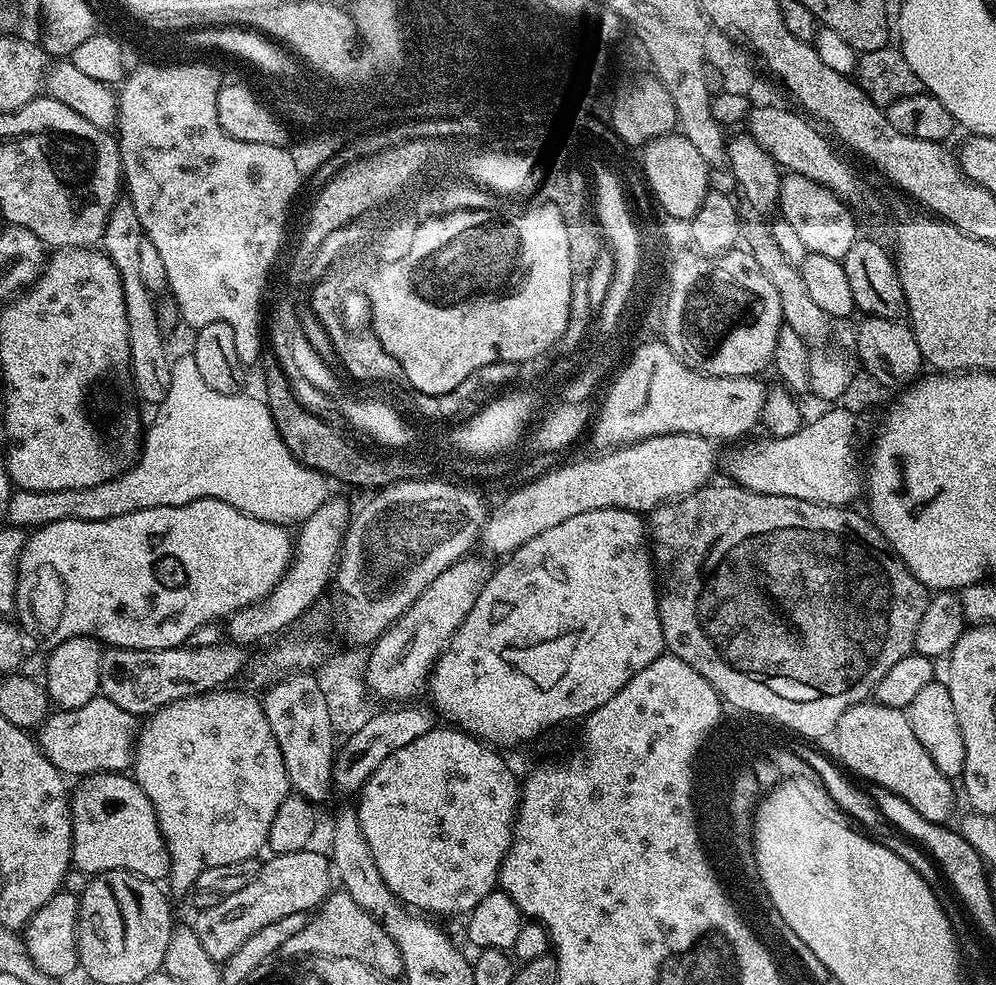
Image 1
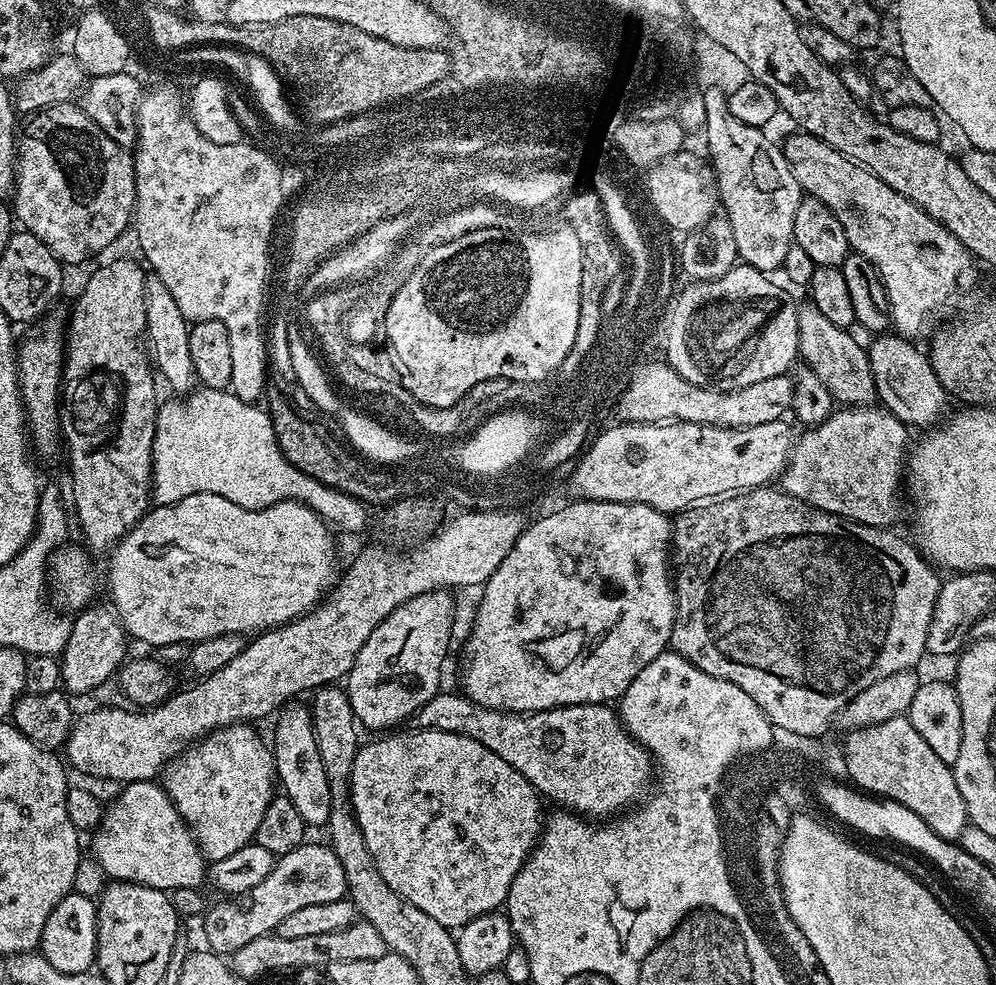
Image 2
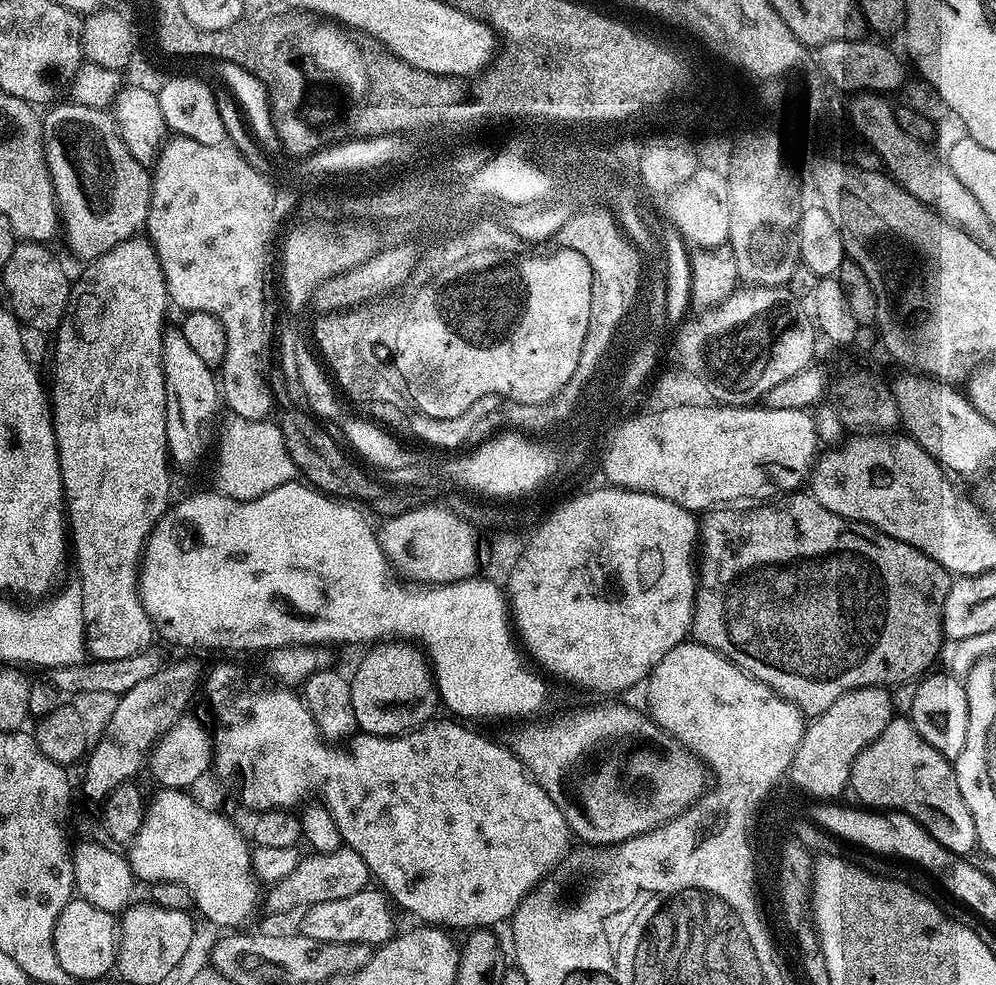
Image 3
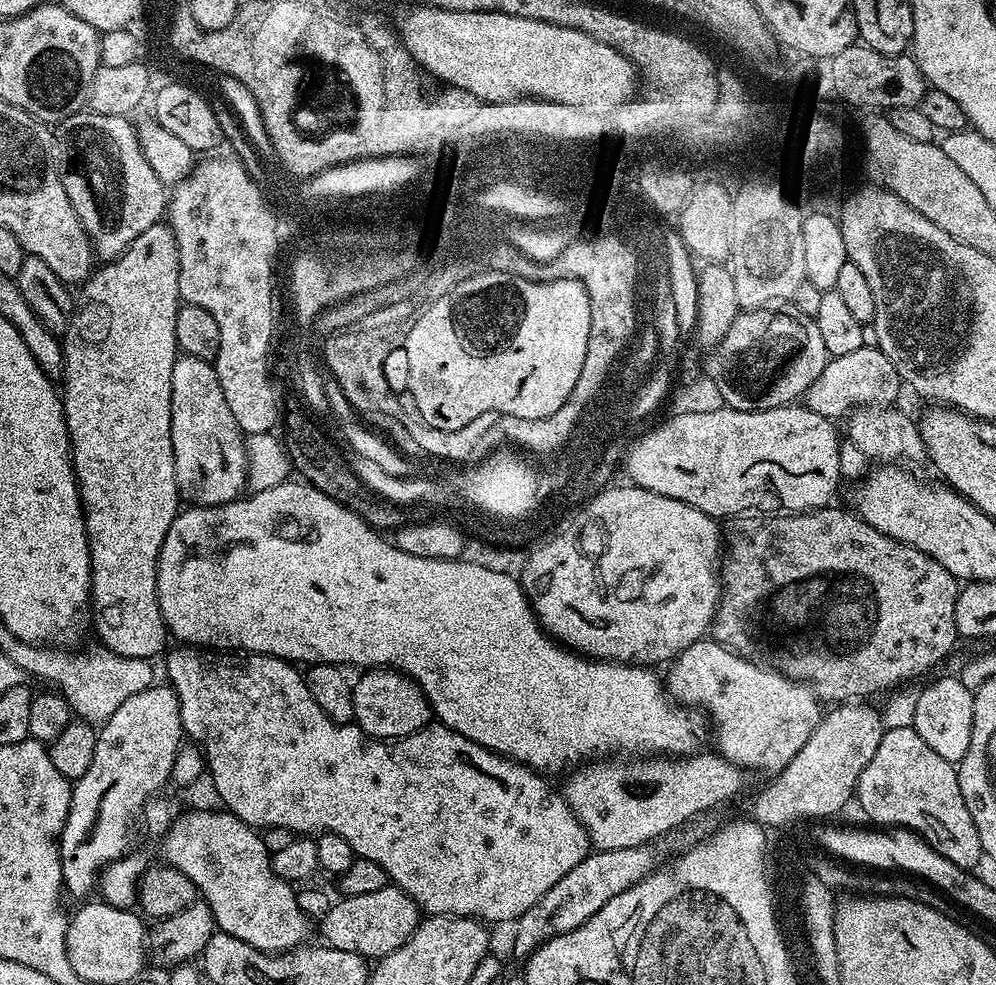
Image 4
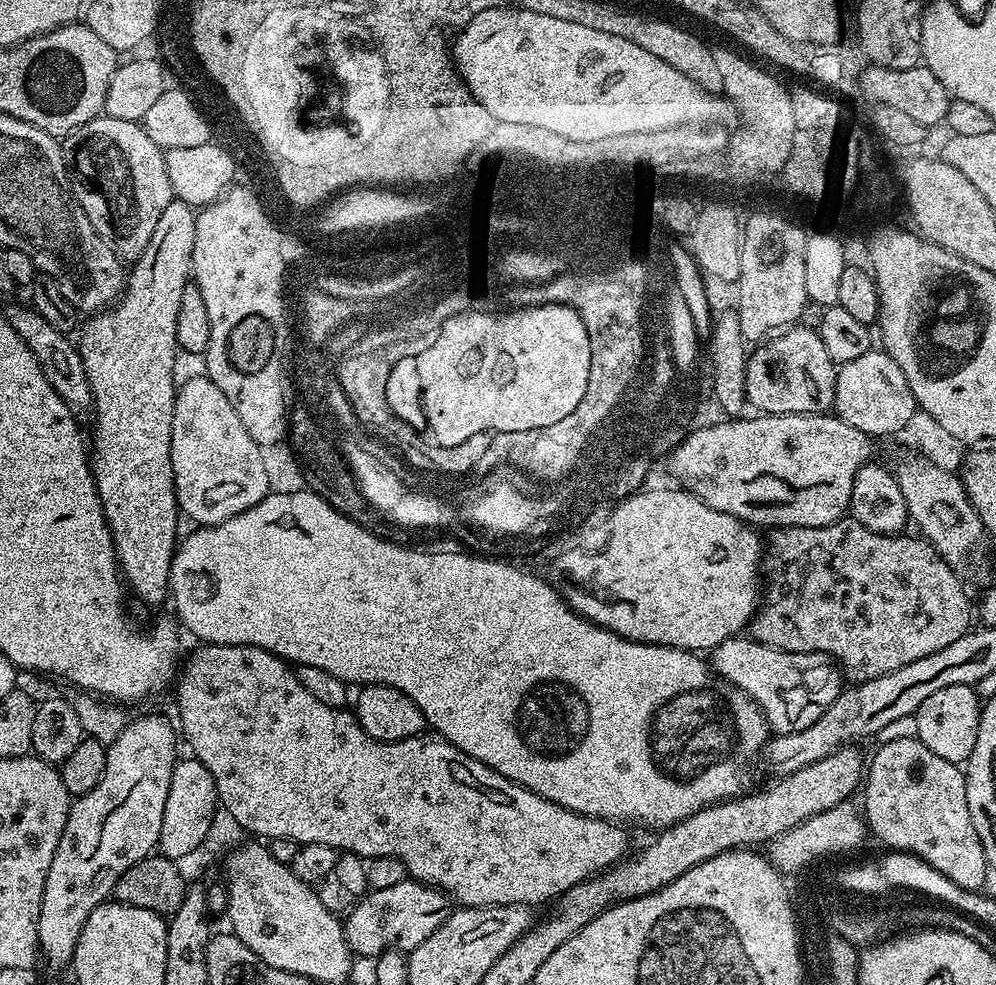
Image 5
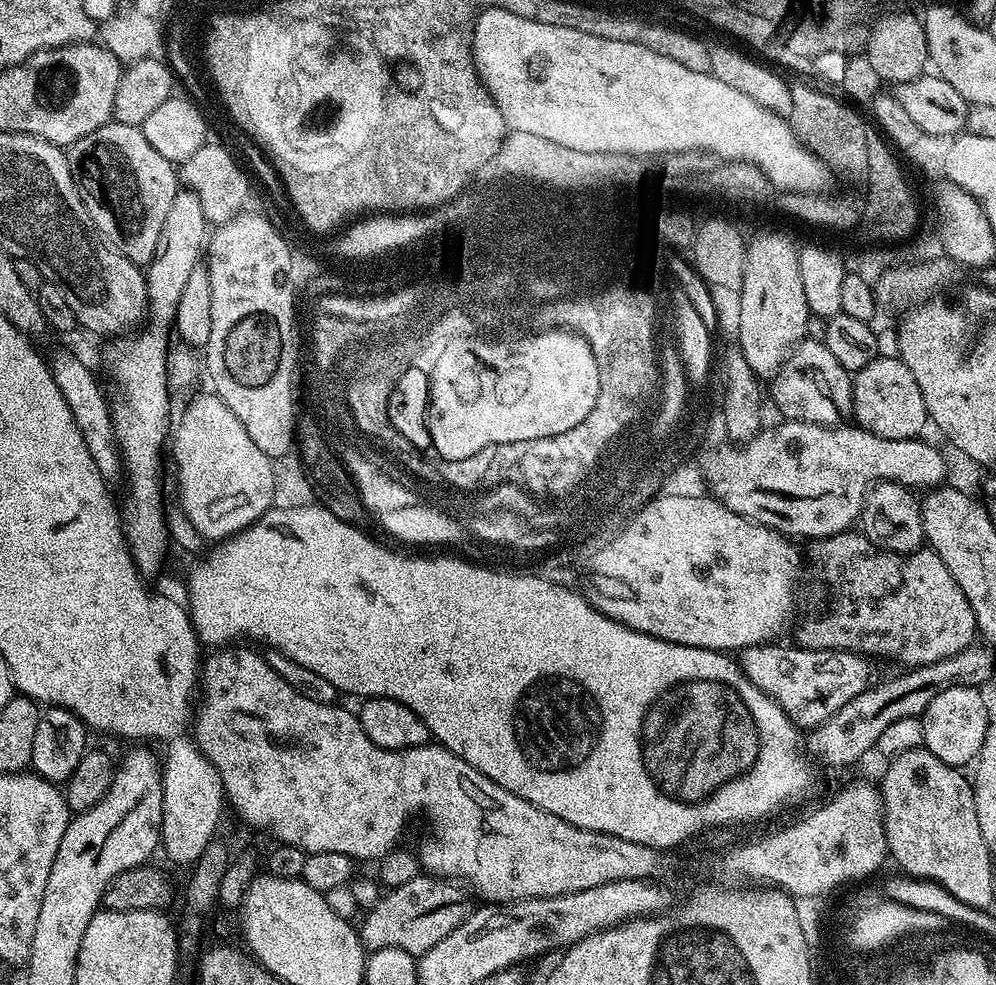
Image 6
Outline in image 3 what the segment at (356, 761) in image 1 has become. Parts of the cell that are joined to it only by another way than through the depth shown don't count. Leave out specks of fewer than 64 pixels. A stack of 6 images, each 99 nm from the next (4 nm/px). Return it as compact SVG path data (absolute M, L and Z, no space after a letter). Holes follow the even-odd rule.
M592 704L589 708L576 708L573 712L560 712L557 716L548 716L545 720L536 720L540 718L528 718L520 724L506 739L507 747L522 763L529 776L538 782L538 786L542 786L542 790L546 790L546 794L550 794L550 798L554 798L554 806L558 806L558 810L562 810L562 818L566 818L568 823L568 831L573 837L576 836L588 846L603 846L606 844L621 844L630 838L634 838L638 834L646 834L650 830L662 827L668 821L673 820L675 816L681 816L687 808L696 803L706 791L706 783L704 784L704 776L706 770L702 764L676 739L675 736L669 734L665 729L659 728L652 717L640 712L636 708L631 708L628 704Z

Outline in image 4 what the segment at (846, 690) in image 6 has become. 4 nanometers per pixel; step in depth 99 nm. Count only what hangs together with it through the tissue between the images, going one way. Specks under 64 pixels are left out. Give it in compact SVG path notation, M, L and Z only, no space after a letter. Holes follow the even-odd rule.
M705 638L694 642L694 646L682 650L682 654L671 661L668 670L666 691L669 697L684 706L697 704L700 708L709 708L716 715L717 746L715 747L719 755L741 770L761 768L764 772L779 774L791 762L794 754L798 754L798 750L806 746L810 734L820 725L821 701L809 685L799 680L792 680L788 676L782 676L770 668L754 664L746 657L722 647L717 640Z

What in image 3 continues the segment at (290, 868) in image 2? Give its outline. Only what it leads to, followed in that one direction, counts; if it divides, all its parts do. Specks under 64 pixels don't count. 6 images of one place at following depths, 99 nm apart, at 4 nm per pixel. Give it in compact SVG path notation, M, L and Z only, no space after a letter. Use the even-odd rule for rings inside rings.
M341 846L330 853L313 851L309 855L301 855L293 873L267 889L268 908L274 915L284 916L295 908L303 910L318 902L334 902L334 898L350 898L350 894L358 894L369 887L370 873L366 862L362 862L353 848Z

